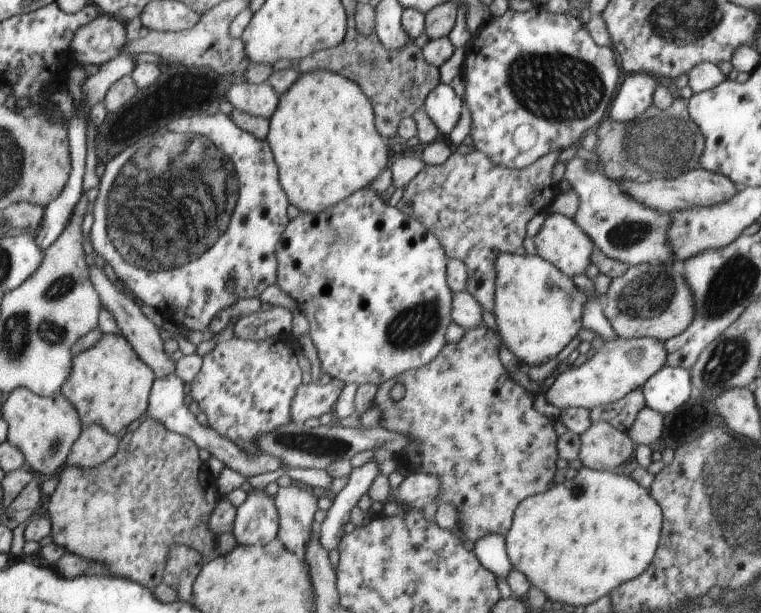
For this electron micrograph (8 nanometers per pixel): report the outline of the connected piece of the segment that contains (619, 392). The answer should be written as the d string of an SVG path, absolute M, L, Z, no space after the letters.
M616 337L604 345L578 368L571 368L557 374L548 388L545 398L548 403L564 408L582 407L589 411L594 407L604 407L618 402L626 394L641 389L644 383L666 366L664 341L656 338L623 339Z

